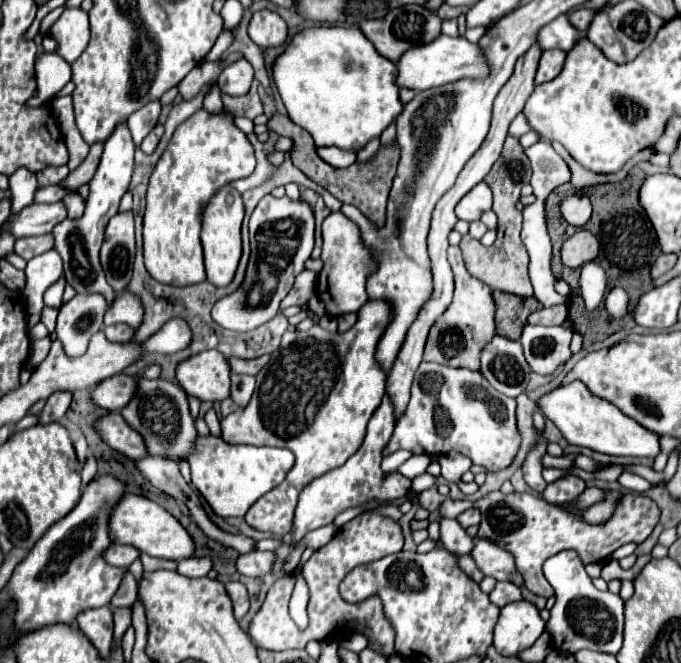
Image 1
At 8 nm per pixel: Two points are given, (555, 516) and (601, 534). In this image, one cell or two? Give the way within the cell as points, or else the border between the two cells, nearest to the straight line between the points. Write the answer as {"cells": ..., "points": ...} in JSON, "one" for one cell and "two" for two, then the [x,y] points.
{"cells":"one","points":[[558,514],[571,535]]}

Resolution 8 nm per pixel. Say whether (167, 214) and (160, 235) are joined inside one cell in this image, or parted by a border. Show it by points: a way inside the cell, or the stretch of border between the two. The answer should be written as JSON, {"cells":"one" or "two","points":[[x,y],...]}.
{"cells":"one","points":[[168,225]]}

